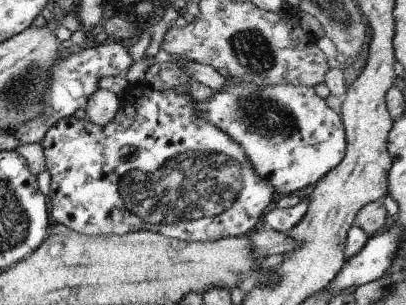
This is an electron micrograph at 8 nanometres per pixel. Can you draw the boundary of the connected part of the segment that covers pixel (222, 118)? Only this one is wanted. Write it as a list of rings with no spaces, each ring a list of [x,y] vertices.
[[[234,81],[232,85],[226,82],[223,88],[212,92],[205,102],[191,102],[193,110],[205,118],[207,122],[223,130],[233,142],[243,148],[253,172],[259,178],[265,178],[275,194],[293,194],[307,186],[313,186],[321,176],[325,176],[331,168],[335,168],[345,152],[344,130],[339,115],[313,91],[313,87],[299,84],[277,84],[257,88],[251,82]]]

